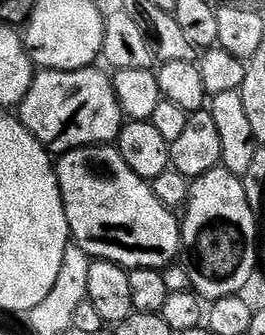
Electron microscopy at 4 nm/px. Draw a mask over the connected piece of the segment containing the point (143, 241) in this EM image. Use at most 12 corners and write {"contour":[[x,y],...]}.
{"contour":[[117,146],[56,170],[73,246],[162,271],[182,224]]}

